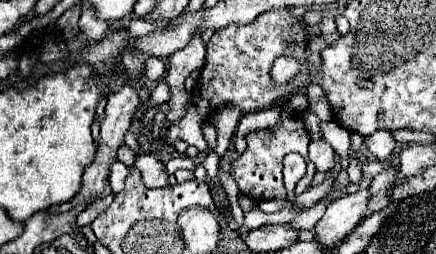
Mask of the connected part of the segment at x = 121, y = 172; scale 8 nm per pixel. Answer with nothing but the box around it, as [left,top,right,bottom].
[109,162,129,194]

